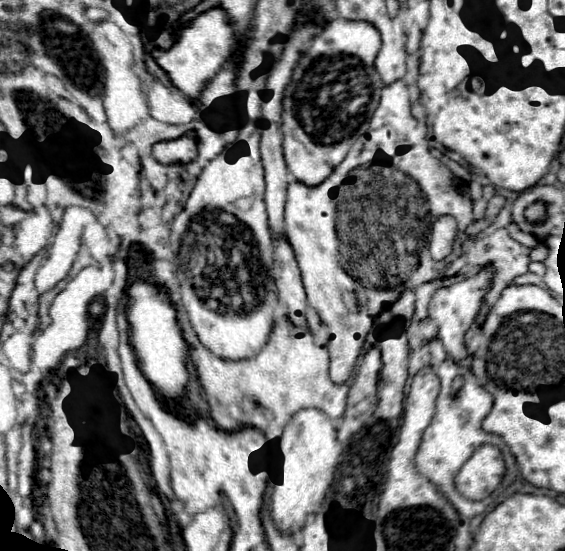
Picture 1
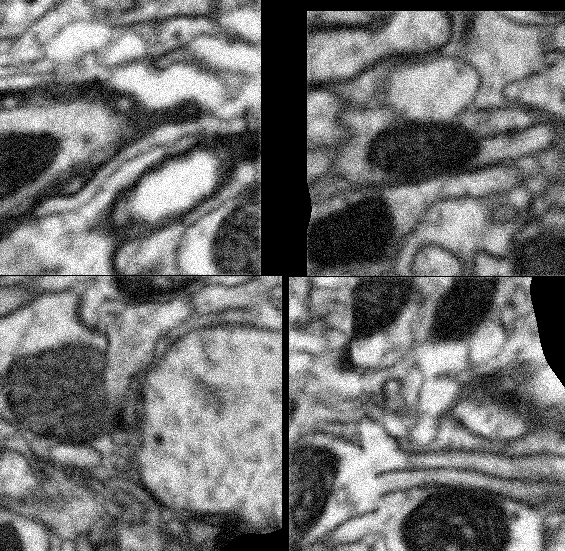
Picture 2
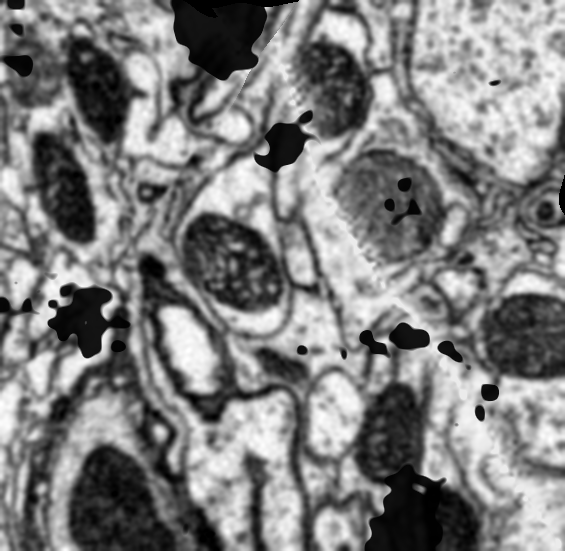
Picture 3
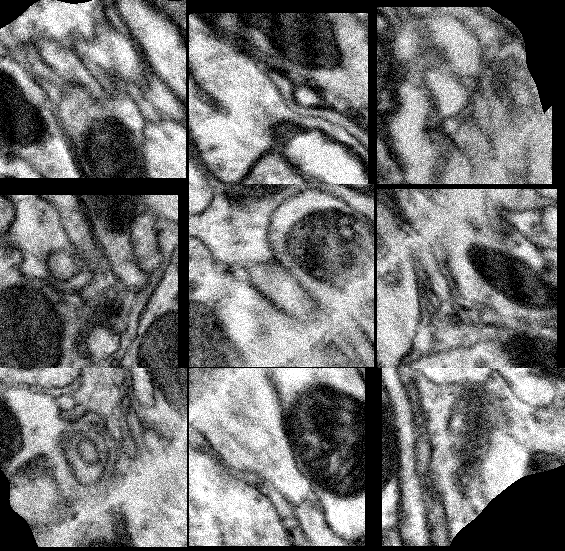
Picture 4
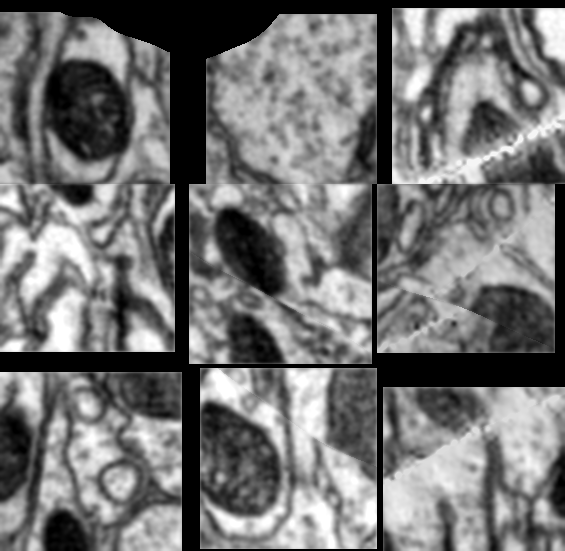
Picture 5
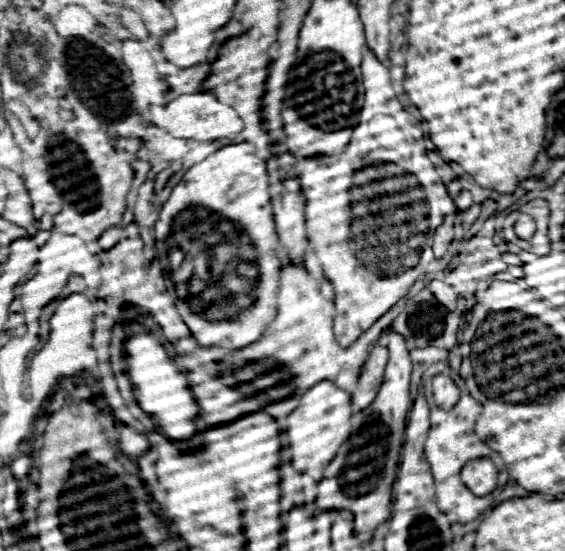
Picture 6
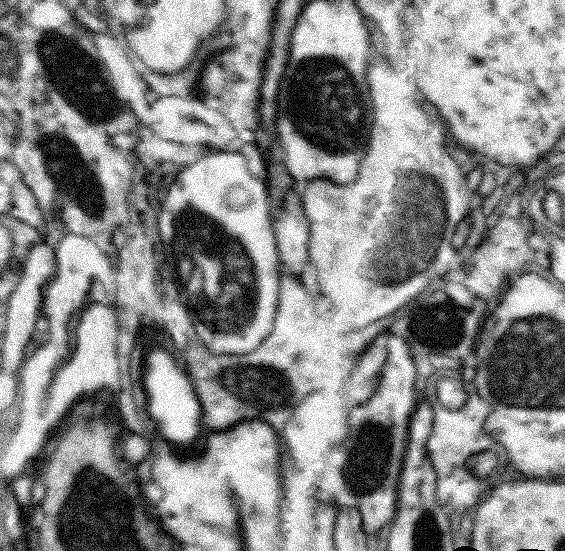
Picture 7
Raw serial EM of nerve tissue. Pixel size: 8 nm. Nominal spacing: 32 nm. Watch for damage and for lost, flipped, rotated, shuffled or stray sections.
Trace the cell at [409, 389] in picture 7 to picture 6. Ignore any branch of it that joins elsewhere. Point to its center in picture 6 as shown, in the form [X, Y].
[361, 477]

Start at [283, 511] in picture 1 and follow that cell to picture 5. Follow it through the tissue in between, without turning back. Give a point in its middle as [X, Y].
[530, 447]

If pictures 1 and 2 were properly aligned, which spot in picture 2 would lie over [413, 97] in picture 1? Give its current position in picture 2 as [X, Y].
[172, 334]

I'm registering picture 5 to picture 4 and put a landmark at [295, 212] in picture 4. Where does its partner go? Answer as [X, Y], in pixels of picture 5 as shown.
[251, 524]

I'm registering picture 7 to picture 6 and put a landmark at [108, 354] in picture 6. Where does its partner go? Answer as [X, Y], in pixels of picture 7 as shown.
[127, 366]

